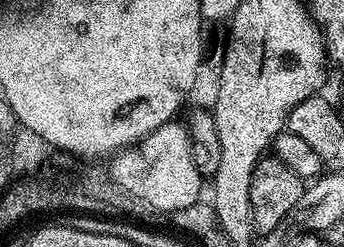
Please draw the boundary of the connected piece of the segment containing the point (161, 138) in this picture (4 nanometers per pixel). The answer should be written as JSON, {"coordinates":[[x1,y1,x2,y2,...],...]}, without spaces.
{"coordinates":[[170,122,159,126,136,146,118,151,112,157,112,183,118,184,125,192,144,200,150,209,166,214,183,210,202,199,203,177,193,157,193,142,189,138,188,127,184,123]]}

